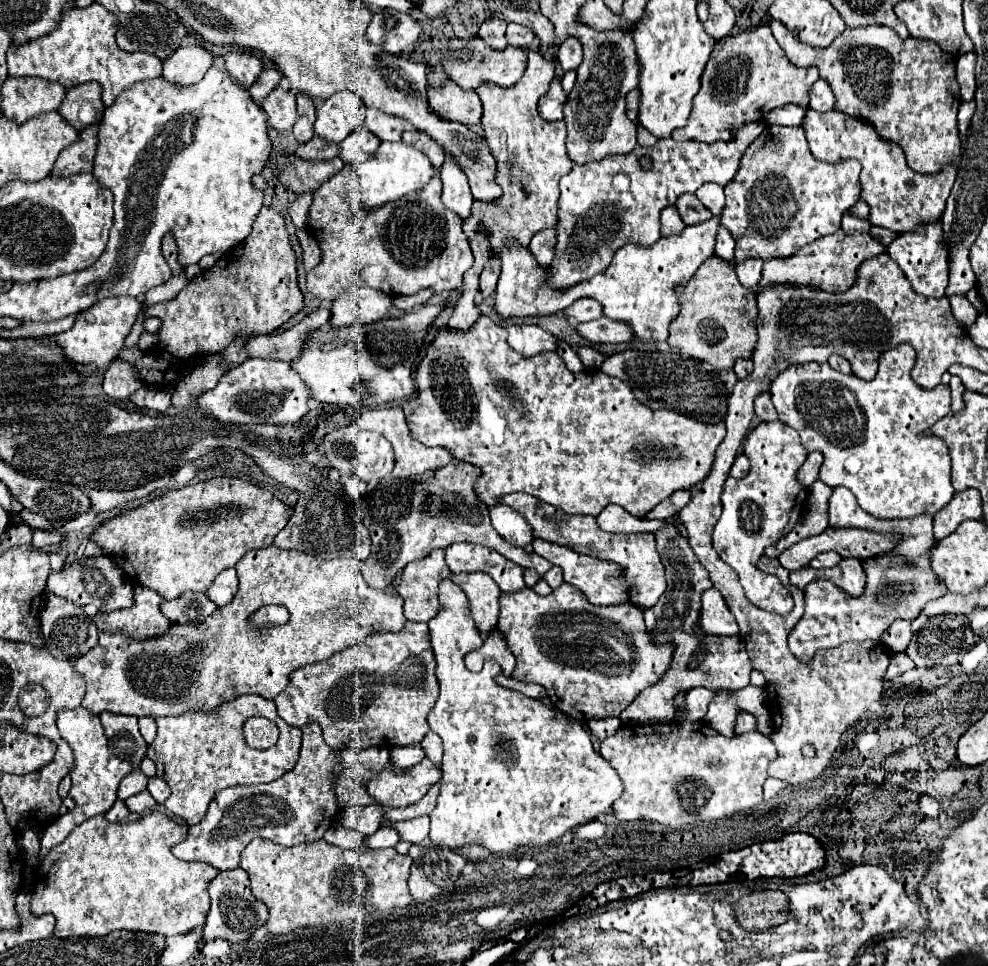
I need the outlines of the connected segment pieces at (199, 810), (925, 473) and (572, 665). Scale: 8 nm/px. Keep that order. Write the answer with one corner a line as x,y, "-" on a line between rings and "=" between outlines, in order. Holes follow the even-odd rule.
242,696
224,704
216,714
196,714
188,712
182,716
156,718
158,734
148,746
148,758
154,760
160,778
164,778
172,790
166,800
166,808
186,820
188,826
198,824
208,810
210,800
216,792
236,784
264,784
274,782
286,772
290,772
300,756
300,728
286,724
278,714
272,700
260,696
-
252,716
270,718
278,730
278,742
268,750
248,748
242,726
=
898,344
898,348
892,348
888,352
884,352
880,356
880,368
876,374
876,378
872,382
864,382
860,380
858,376
854,374
842,374
842,372
836,372
830,368
830,364
816,364
816,362
808,362
808,364
794,364
794,366
788,366
786,370
782,370
770,384
768,392
772,394
772,402
774,402
774,408
778,412
778,418
792,426
800,438
802,438
802,444
808,452
812,450
818,450
824,454
824,464
820,468
820,480
832,488
836,486
846,486
848,490
852,490
852,494
856,496
858,504
872,516
876,518
912,518
912,516
918,516
922,512
930,512
930,514
936,514
940,508
944,508
950,498
954,496
954,488
950,484
950,456
948,456
948,446
944,444
944,440
940,440
938,436
934,436
930,432
930,428
940,420
944,418
946,414
950,414
950,388
940,384
938,388
934,388
932,392
926,392
924,388
918,388
918,384
914,384
912,376
910,376
910,370
914,366
914,350
908,346
908,344
=
566,582
548,596
538,596
532,588
502,594
498,628
506,632
506,642
516,656
516,668
512,670
514,680
540,684
558,710
582,722
592,718
618,718
620,712
634,702
638,692
662,680
674,654
674,644
656,644
650,640
644,626
644,612
640,608
634,608
632,604
594,606
582,592
578,592
578,588

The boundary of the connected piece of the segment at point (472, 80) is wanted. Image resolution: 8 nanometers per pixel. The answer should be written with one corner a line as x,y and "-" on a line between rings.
474,36
474,38
476,38
476,44
466,44
466,48
468,48
466,60
462,60
462,56
456,56
456,54
442,58
446,76
452,82
456,82
462,90
476,90
480,84
486,84
486,82
496,84
500,88
514,86
526,70
526,60
528,60
526,50
516,48
516,46
506,46
504,50
494,50
488,44
484,44
482,38
478,38
478,36

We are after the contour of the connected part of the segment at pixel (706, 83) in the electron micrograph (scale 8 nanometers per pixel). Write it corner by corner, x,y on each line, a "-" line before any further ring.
768,26
756,30
740,32
738,36
728,36
714,44
706,70
702,74
700,90
694,96
694,106
684,128
674,132
674,140
698,140
704,144
714,144
718,140
730,140
746,122
758,122
770,110
784,104
806,106
806,92
810,84
818,80
816,68
794,66
778,42
774,40

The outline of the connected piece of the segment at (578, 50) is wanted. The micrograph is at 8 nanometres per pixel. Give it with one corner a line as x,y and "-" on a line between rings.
576,38
562,42
562,48
558,48
558,62
564,72
576,70
582,64
582,44

